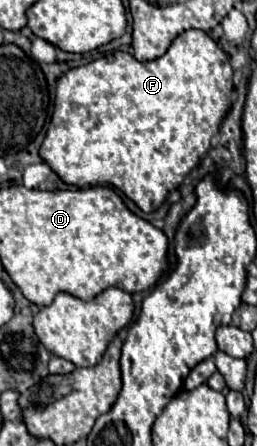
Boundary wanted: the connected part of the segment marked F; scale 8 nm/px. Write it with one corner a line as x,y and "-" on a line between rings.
189,29
185,33
181,33
171,47
167,49
167,53
159,59
141,63
137,61
133,55
125,53
125,51
115,51
109,57
101,57
91,61
89,65
83,67
75,67
69,69
59,81
57,81
57,99
55,99
55,111
53,111
53,119
47,131
47,137
41,145
41,157
45,159
45,163
65,181
77,187
87,187
87,185
111,185
115,189
121,189
129,199
133,199
141,211
151,213
157,211
161,207
161,203
167,199
167,195
177,189
181,185
181,181
185,179
185,175
201,161
201,157
209,151
211,147
211,137
219,131
219,125
225,117
225,113
229,111
229,103
231,103
231,91
233,91
233,67
229,63
229,55
221,49
221,45
209,37
209,33
205,31
197,31
197,29

